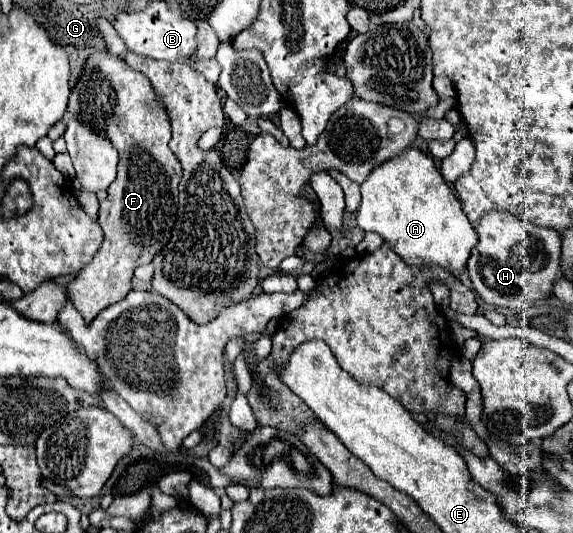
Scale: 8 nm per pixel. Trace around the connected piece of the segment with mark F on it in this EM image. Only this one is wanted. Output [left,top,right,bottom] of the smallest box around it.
[66,51,182,321]

